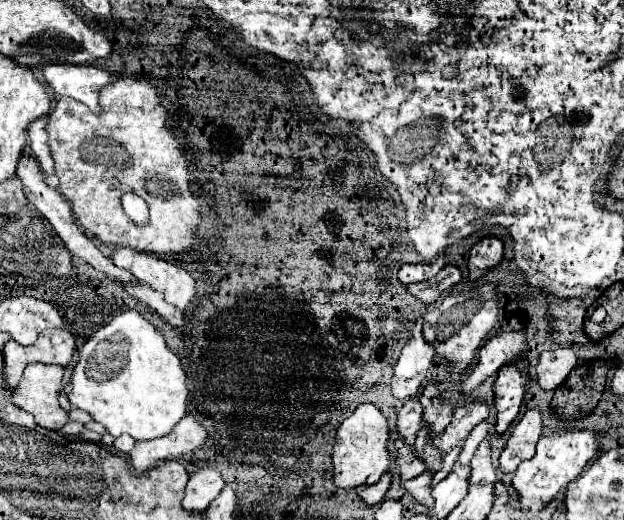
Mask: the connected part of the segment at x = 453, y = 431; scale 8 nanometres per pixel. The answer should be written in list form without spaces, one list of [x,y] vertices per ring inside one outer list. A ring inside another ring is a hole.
[[[465,398],[465,402],[455,410],[451,424],[445,428],[441,436],[433,440],[433,444],[445,452],[443,468],[433,476],[433,484],[443,480],[453,470],[453,462],[457,460],[457,454],[461,454],[465,438],[469,436],[473,426],[485,420],[487,416],[489,416],[489,404],[485,400],[475,402],[473,398]]]

